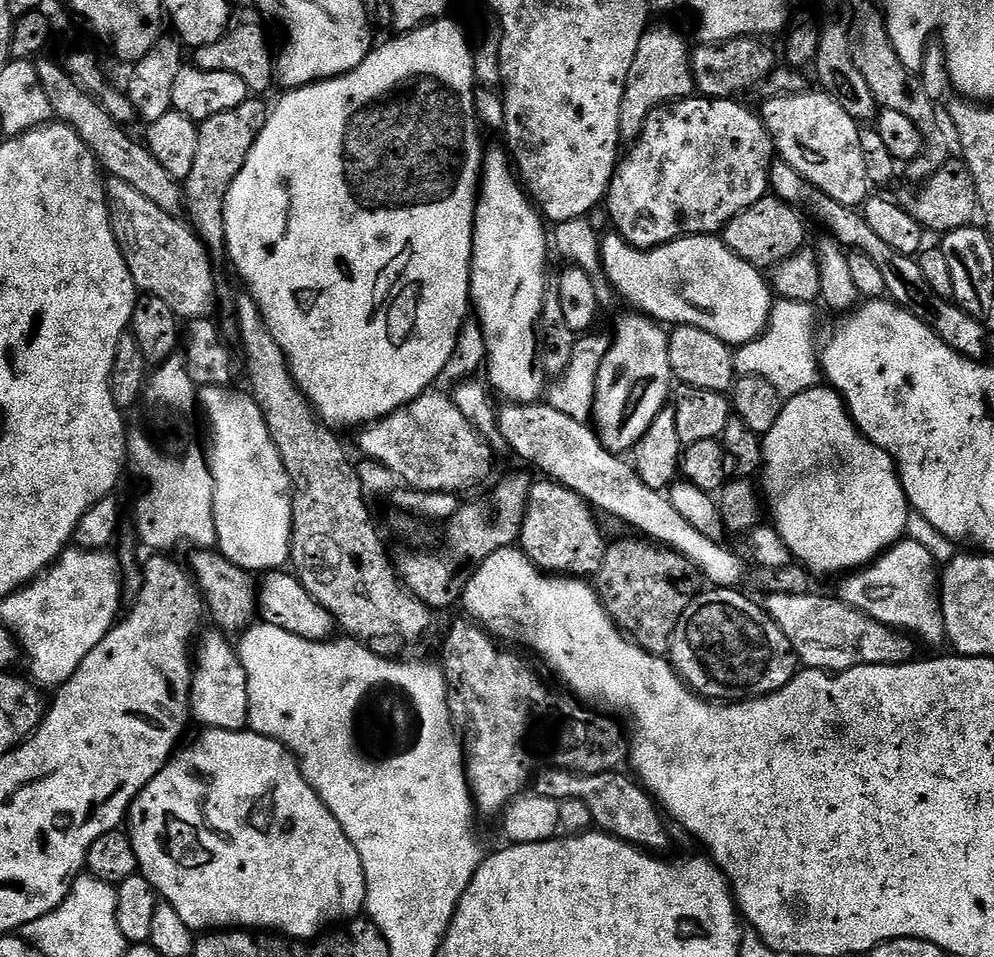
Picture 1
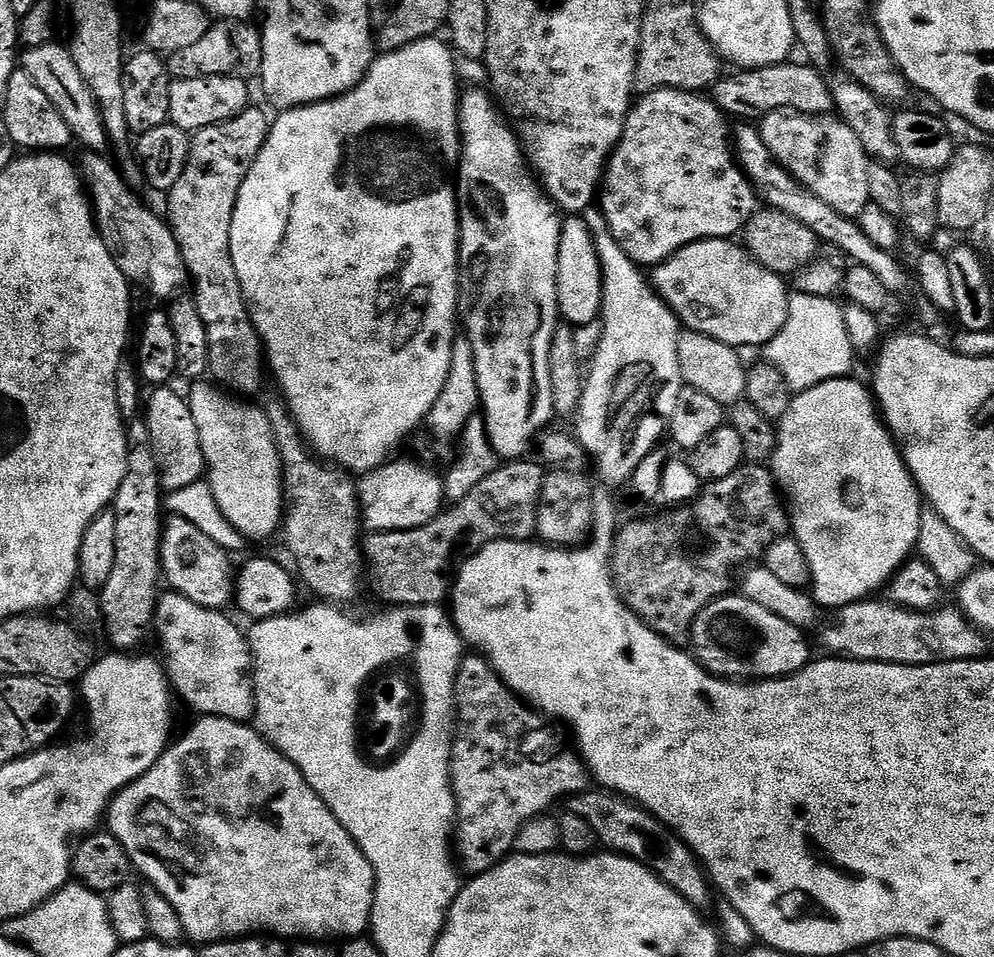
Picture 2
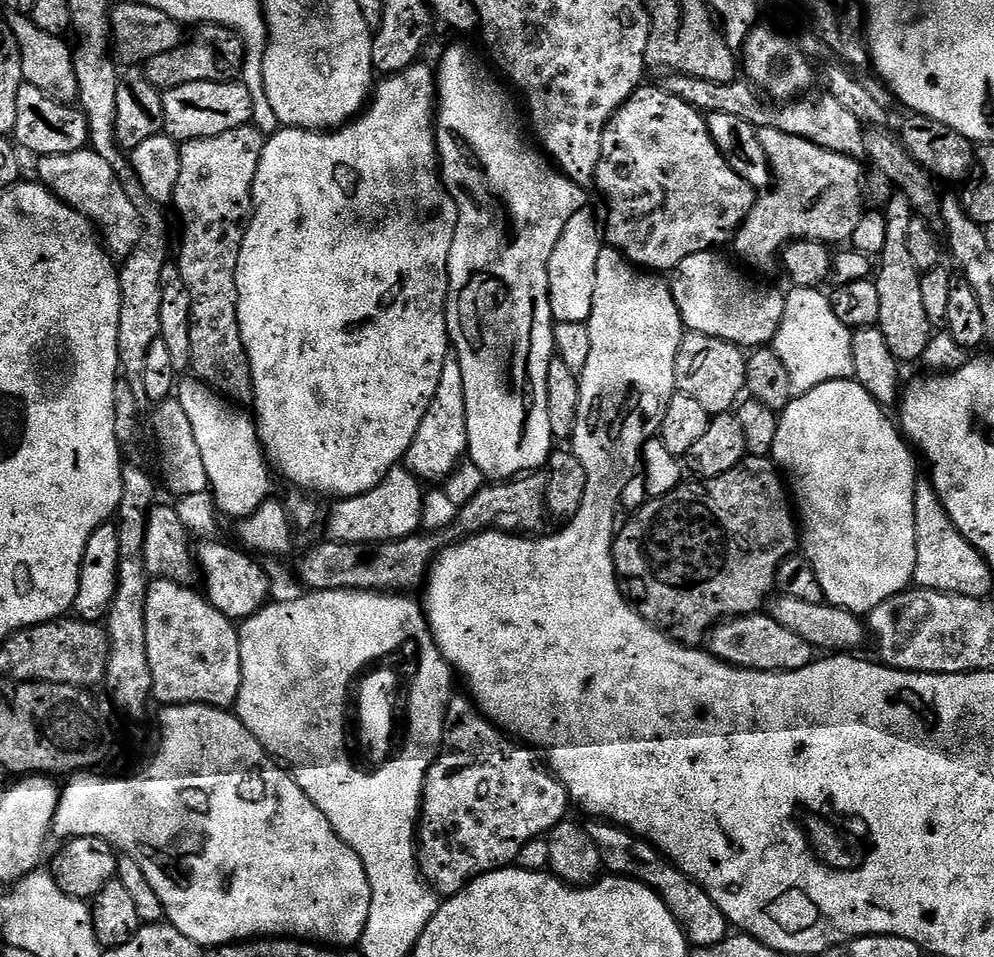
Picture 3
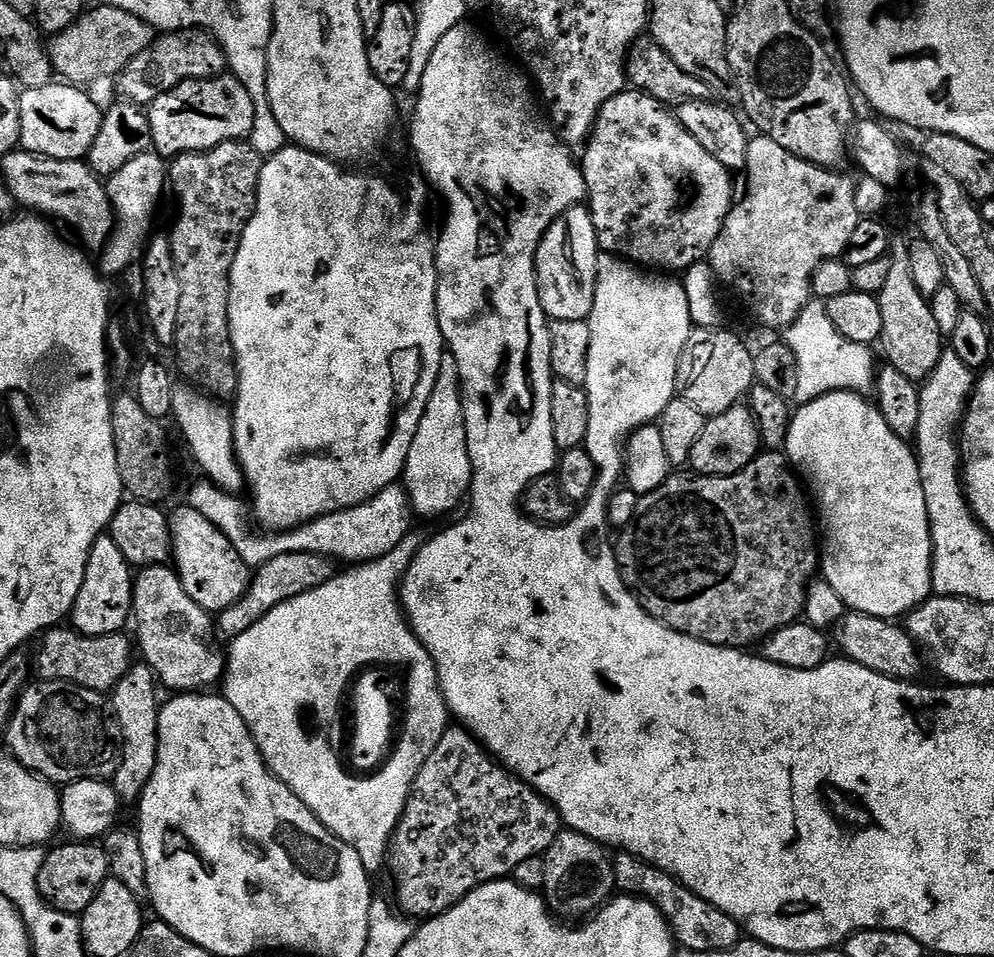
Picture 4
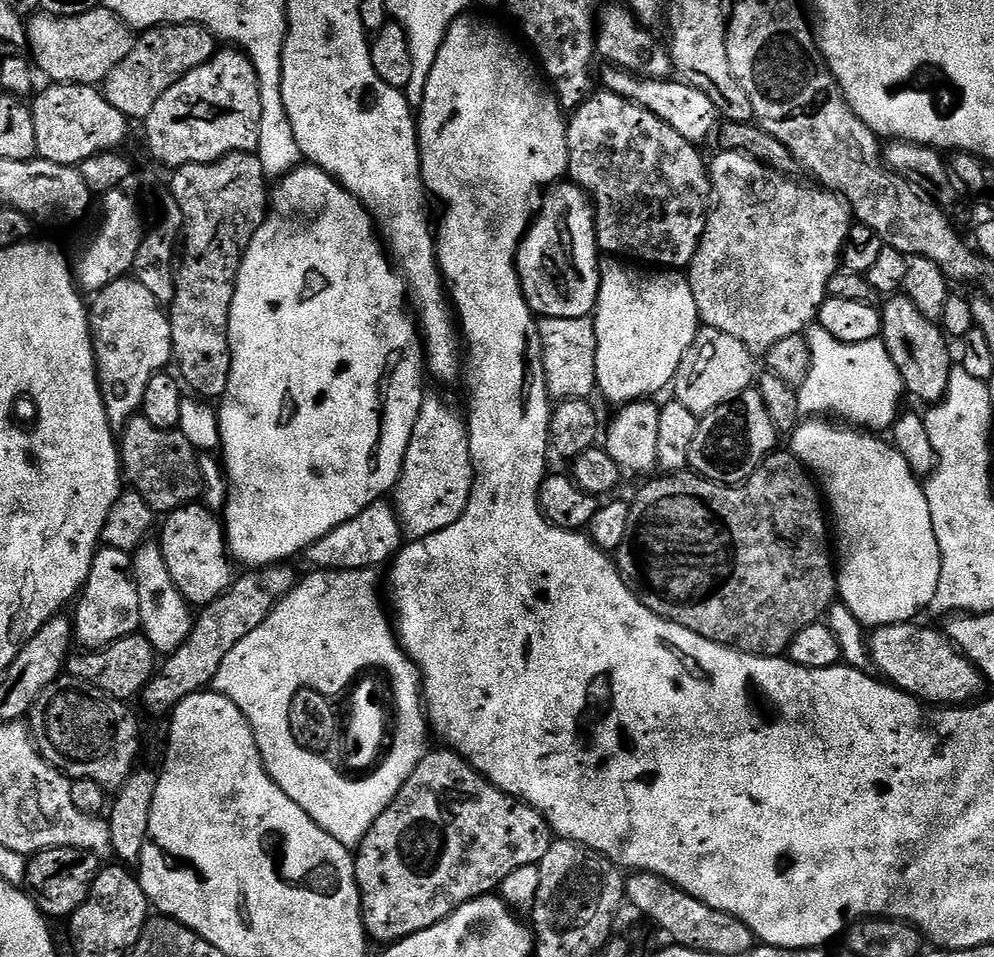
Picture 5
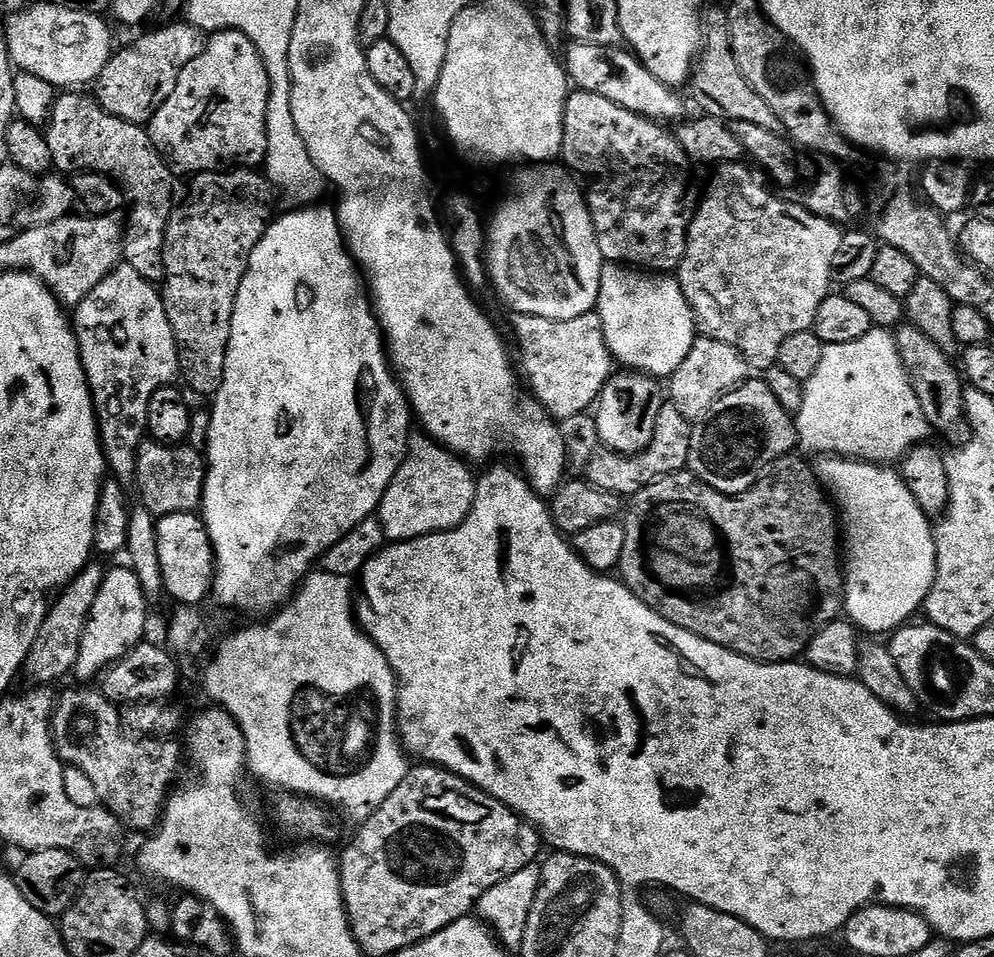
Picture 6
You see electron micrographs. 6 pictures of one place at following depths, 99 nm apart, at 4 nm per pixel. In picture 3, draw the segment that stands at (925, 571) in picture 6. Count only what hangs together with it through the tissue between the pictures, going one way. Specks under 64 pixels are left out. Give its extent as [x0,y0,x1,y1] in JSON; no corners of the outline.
[771,378,916,614]

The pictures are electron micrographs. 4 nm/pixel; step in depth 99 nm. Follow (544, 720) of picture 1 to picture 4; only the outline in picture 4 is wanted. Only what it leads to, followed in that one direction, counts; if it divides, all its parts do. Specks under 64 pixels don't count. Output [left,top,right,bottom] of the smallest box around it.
[386,726,561,918]

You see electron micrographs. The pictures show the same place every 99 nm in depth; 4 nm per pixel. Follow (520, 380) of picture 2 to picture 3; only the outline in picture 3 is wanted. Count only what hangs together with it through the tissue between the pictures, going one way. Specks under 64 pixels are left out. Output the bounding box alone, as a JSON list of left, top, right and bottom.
[434,48,589,482]

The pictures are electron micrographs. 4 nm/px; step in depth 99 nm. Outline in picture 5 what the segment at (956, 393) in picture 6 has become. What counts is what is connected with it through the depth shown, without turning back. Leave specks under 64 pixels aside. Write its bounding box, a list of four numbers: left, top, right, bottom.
[880,294,954,406]

